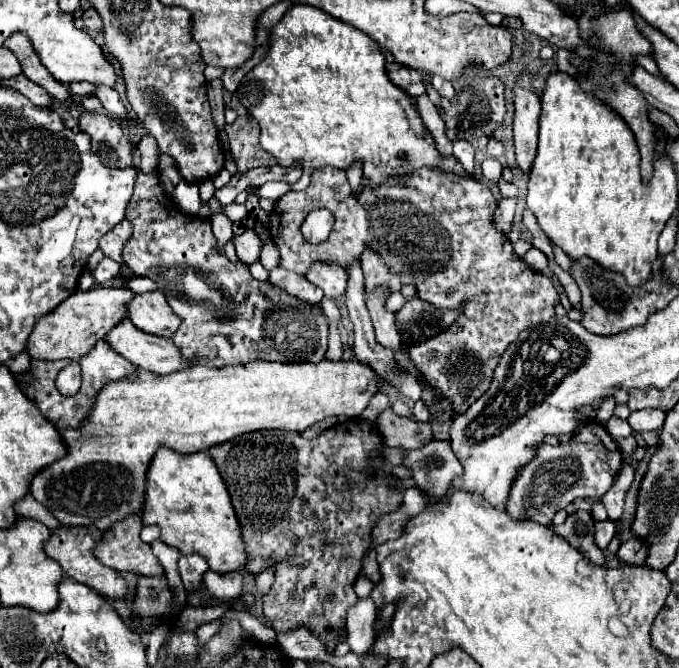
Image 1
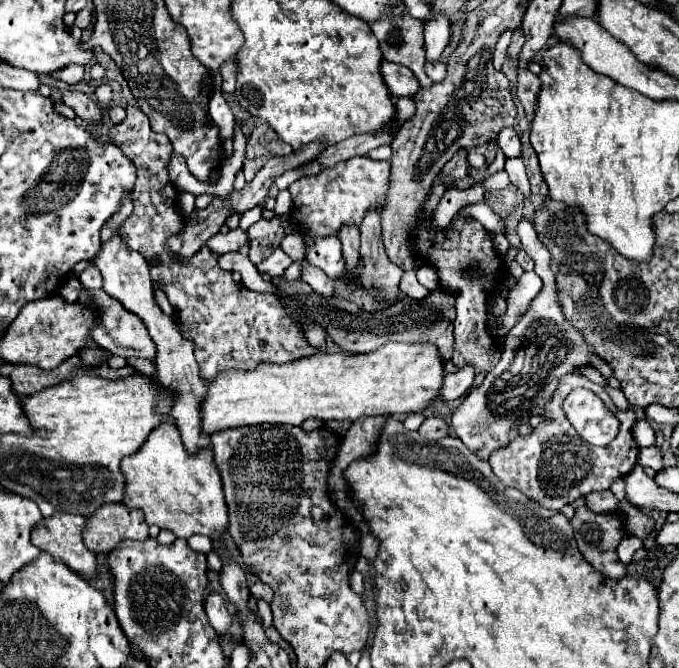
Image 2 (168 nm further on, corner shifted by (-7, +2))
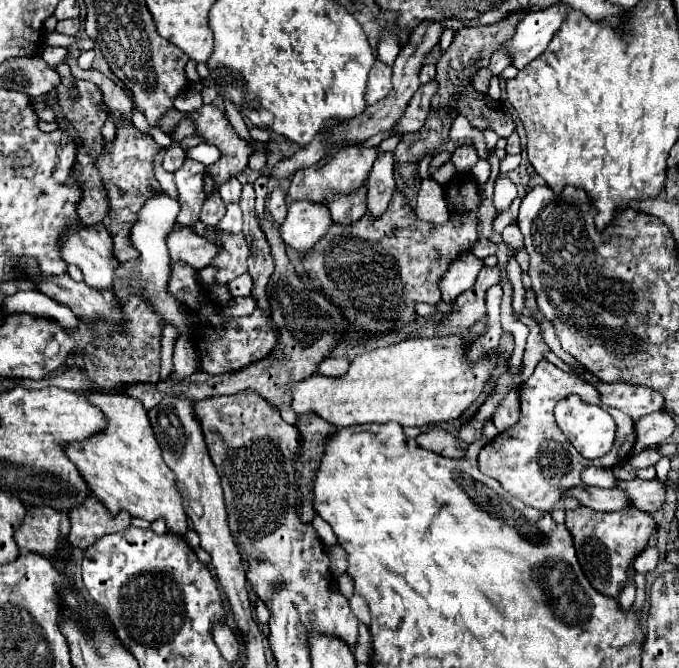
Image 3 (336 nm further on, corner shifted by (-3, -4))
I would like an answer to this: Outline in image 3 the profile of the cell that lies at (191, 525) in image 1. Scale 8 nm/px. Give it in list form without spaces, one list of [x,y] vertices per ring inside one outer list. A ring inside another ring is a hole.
[[[95,391],[87,397],[107,415],[109,427],[85,443],[71,443],[67,447],[67,455],[77,465],[95,497],[105,503],[113,515],[125,509],[133,517],[147,521],[165,519],[171,533],[185,535],[189,529],[189,519],[183,507],[183,495],[177,489],[177,477],[173,477],[173,471],[161,457],[161,447],[155,439],[143,403],[121,393]]]

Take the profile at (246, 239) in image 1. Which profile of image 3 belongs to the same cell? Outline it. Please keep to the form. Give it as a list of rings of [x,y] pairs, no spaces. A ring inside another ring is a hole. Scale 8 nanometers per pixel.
[[[183,225],[175,227],[175,231],[169,233],[167,245],[173,261],[185,261],[195,269],[207,267],[221,251],[219,243],[207,237],[199,237],[197,233],[191,231],[191,227],[183,227]]]

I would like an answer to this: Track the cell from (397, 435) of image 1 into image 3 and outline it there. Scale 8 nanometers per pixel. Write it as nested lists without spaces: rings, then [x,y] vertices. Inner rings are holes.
[[[435,427],[435,429],[429,429],[429,431],[421,433],[417,437],[417,443],[423,449],[441,453],[445,457],[461,457],[461,455],[465,455],[465,449],[463,449],[461,441],[457,437],[453,437],[449,431],[441,429],[441,427]]]

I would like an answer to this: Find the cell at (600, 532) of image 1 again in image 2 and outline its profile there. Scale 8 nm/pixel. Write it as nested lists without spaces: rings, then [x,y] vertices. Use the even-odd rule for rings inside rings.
[[[627,537],[627,539],[623,539],[623,541],[619,543],[619,547],[617,547],[619,559],[627,565],[627,563],[631,561],[633,553],[635,553],[639,547],[643,547],[643,541],[641,541],[639,537]]]

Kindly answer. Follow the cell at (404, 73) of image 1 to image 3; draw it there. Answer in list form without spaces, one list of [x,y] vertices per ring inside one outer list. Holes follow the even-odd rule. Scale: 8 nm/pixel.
[[[375,61],[367,83],[367,95],[365,95],[367,105],[385,99],[389,91],[391,91],[391,67],[381,61]]]

